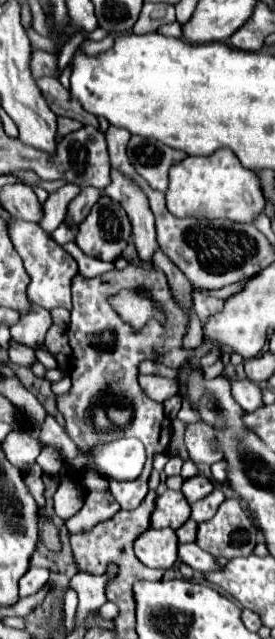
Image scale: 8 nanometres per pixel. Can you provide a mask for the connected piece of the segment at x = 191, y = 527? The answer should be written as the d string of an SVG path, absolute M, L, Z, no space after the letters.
M189 518L175 534L177 534L177 538L179 538L181 544L185 544L185 542L195 542L195 540L197 540L197 522Z

